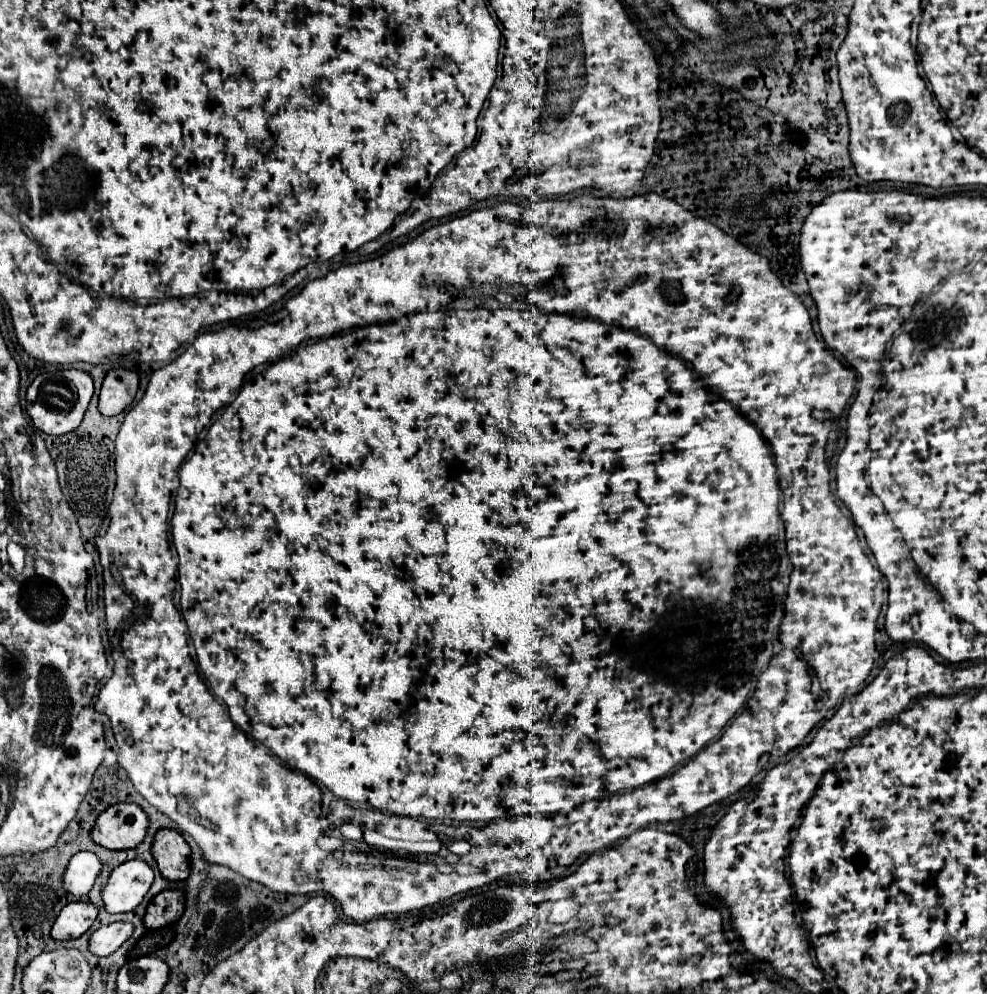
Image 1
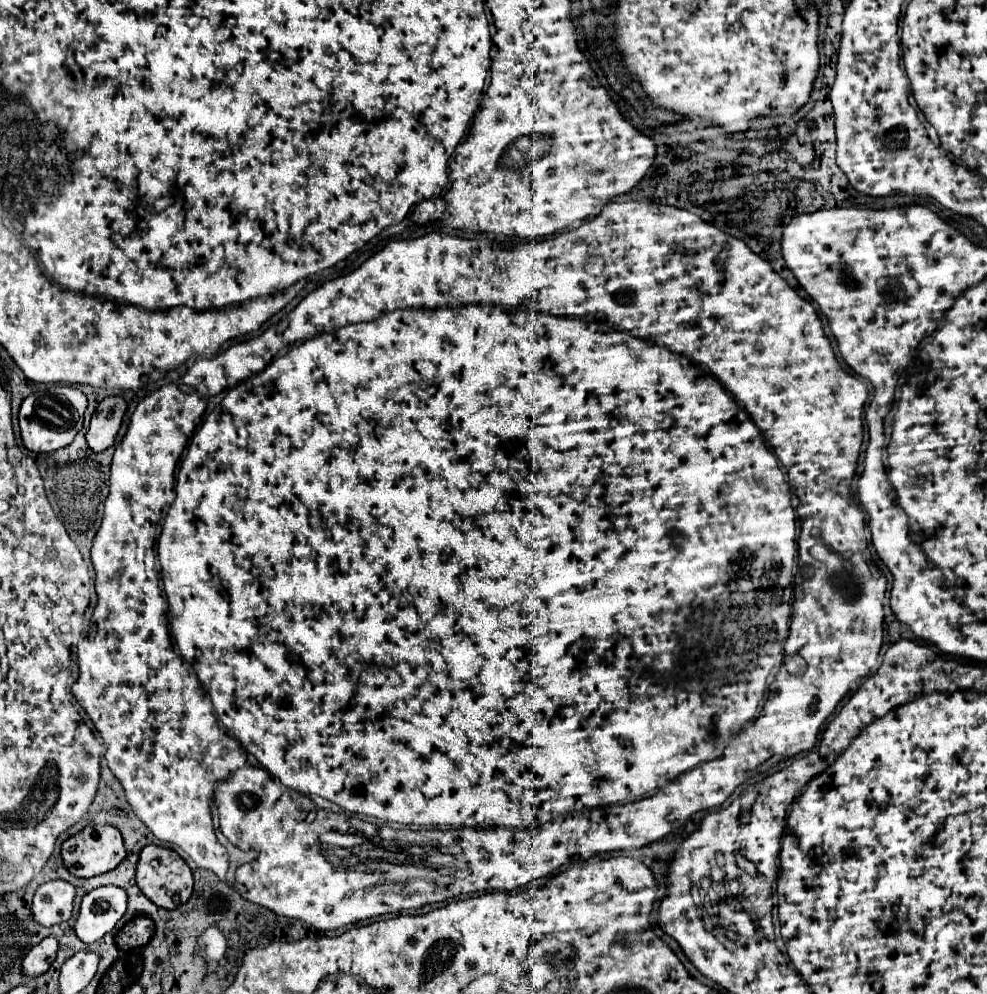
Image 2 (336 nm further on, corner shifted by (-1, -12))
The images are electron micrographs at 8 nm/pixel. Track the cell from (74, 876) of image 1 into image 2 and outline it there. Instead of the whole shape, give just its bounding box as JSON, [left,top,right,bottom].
[32,881,76,927]

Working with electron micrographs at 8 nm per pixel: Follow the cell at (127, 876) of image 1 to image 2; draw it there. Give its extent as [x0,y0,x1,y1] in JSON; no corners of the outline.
[74,887,128,943]

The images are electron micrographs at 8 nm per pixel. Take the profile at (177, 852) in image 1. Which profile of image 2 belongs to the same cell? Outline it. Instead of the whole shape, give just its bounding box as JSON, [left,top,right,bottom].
[136,845,194,909]

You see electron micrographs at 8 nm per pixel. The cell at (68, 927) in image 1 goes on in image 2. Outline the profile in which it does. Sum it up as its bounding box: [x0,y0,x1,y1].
[22,937,58,977]

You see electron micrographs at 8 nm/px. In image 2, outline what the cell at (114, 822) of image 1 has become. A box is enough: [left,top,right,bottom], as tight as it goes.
[62,825,124,879]

